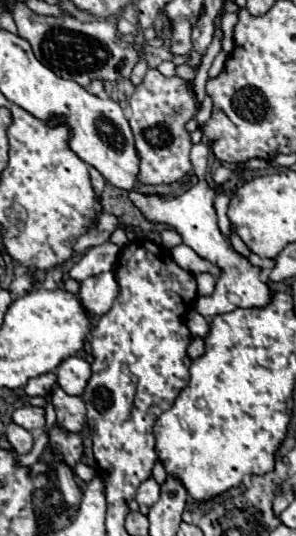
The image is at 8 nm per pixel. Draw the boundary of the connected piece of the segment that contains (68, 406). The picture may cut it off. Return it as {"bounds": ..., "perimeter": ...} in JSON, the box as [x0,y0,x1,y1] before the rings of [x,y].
{"bounds":[52,387,86,433],"perimeter":[[[60,387],[52,391],[52,405],[56,409],[56,423],[72,433],[78,433],[86,421],[86,407],[80,397],[66,395]]]}

